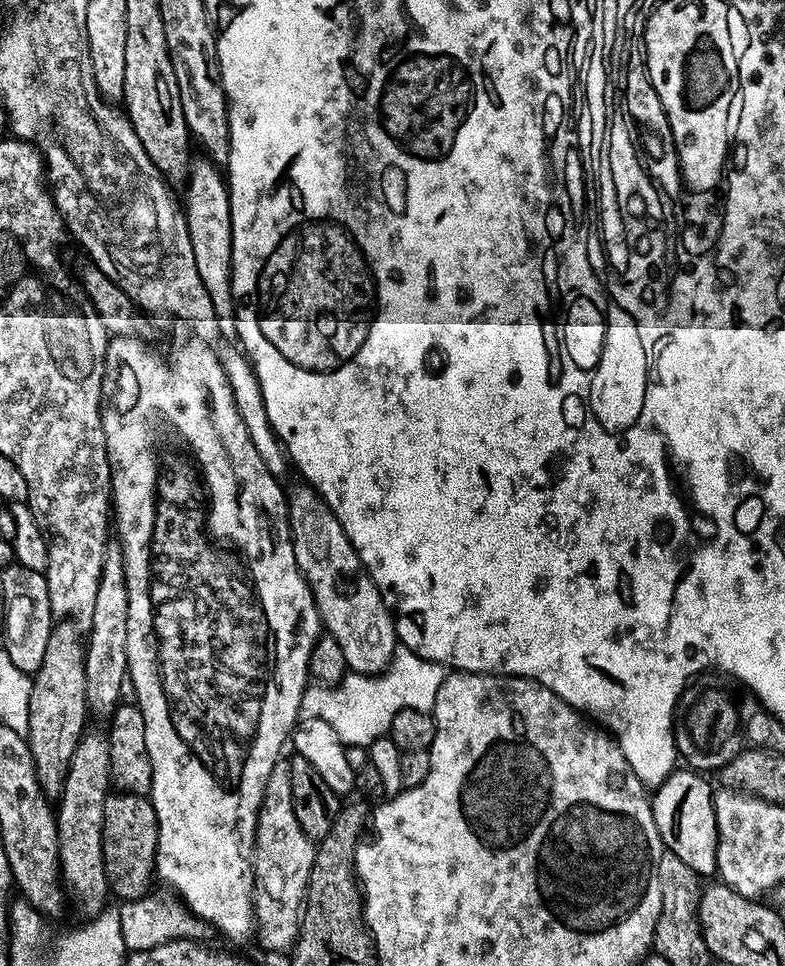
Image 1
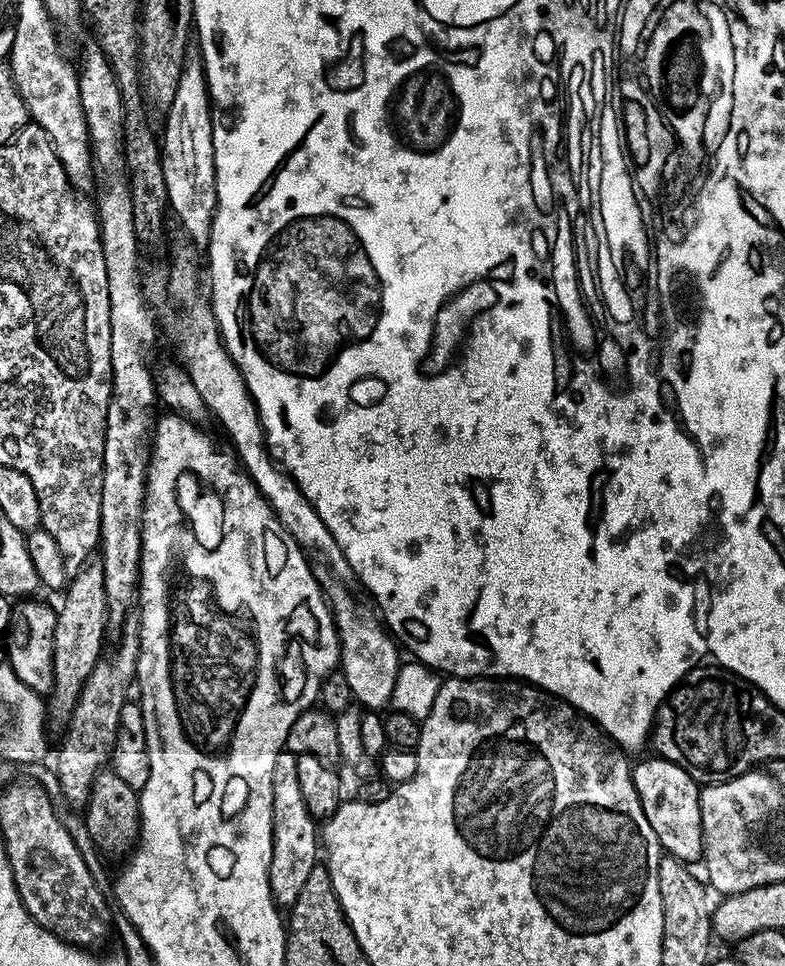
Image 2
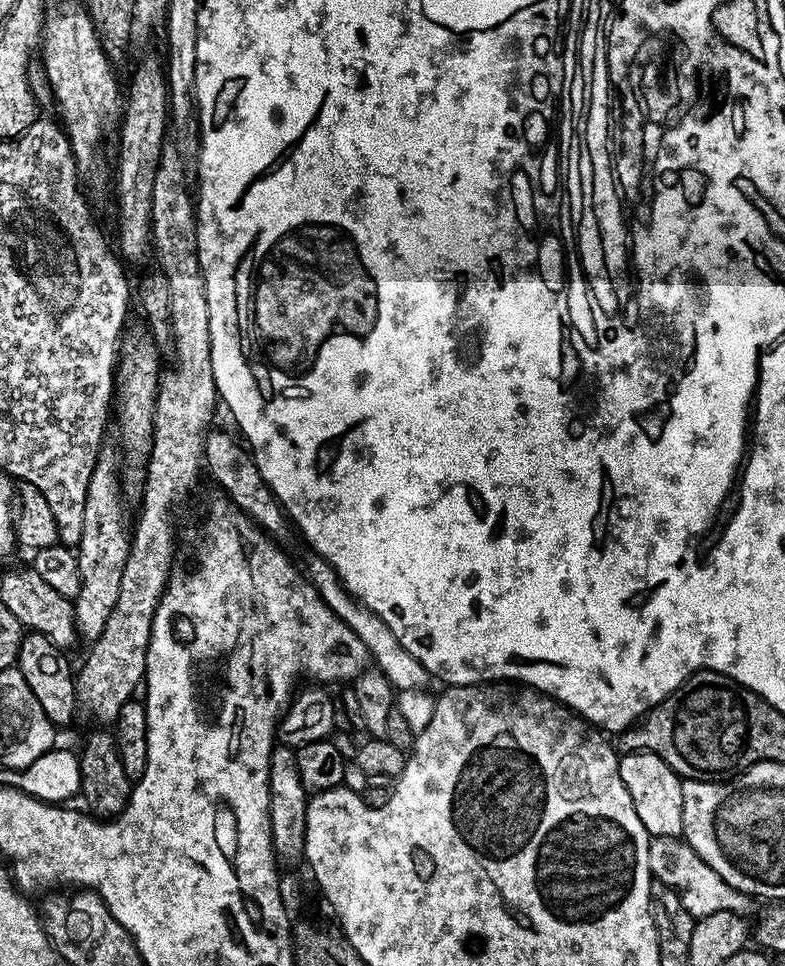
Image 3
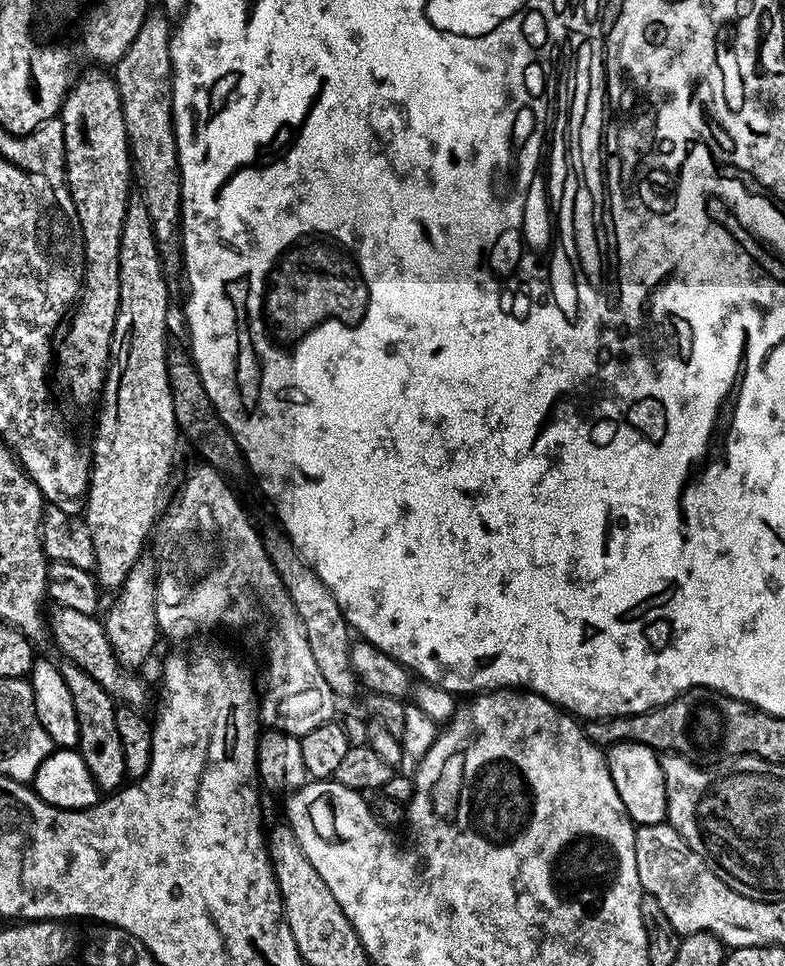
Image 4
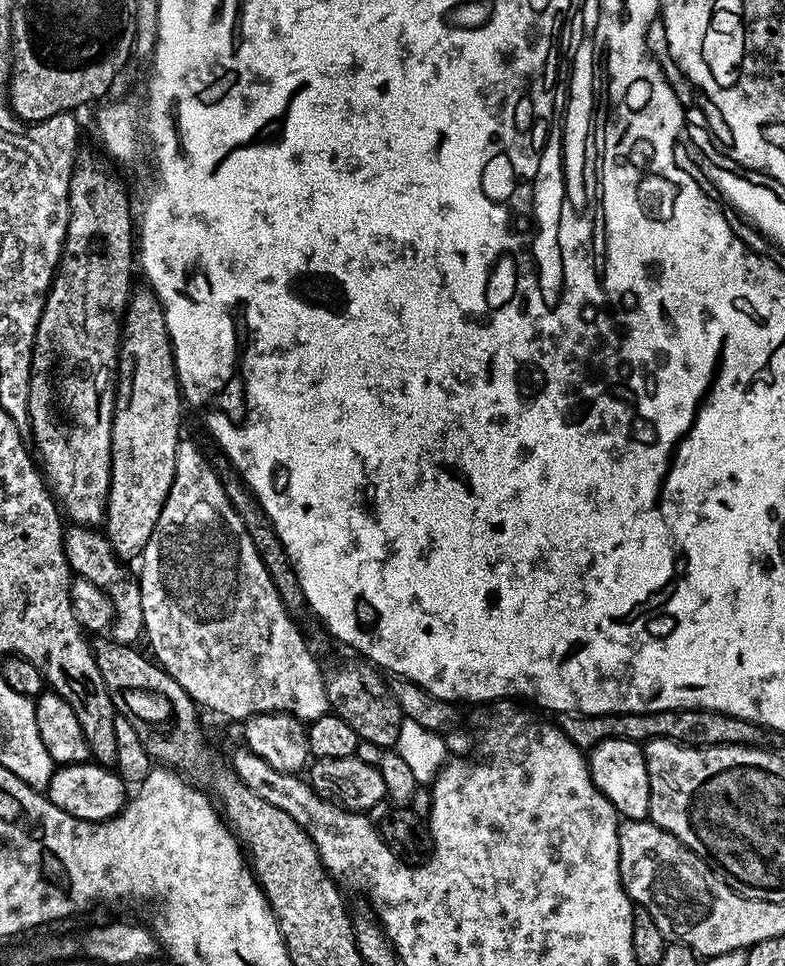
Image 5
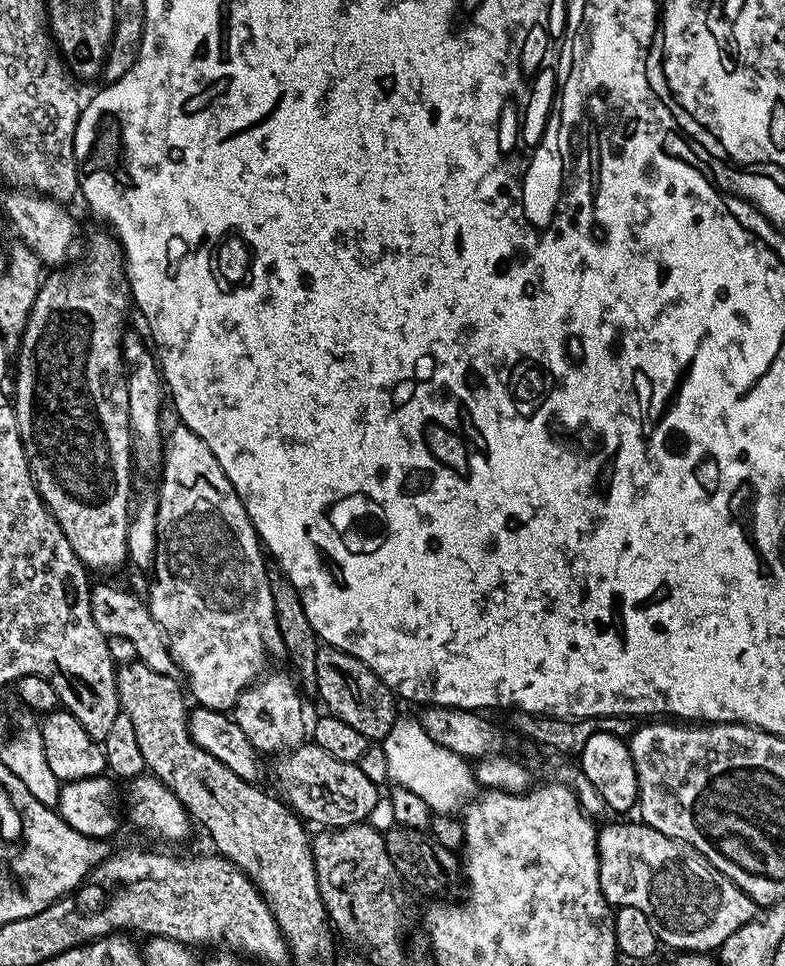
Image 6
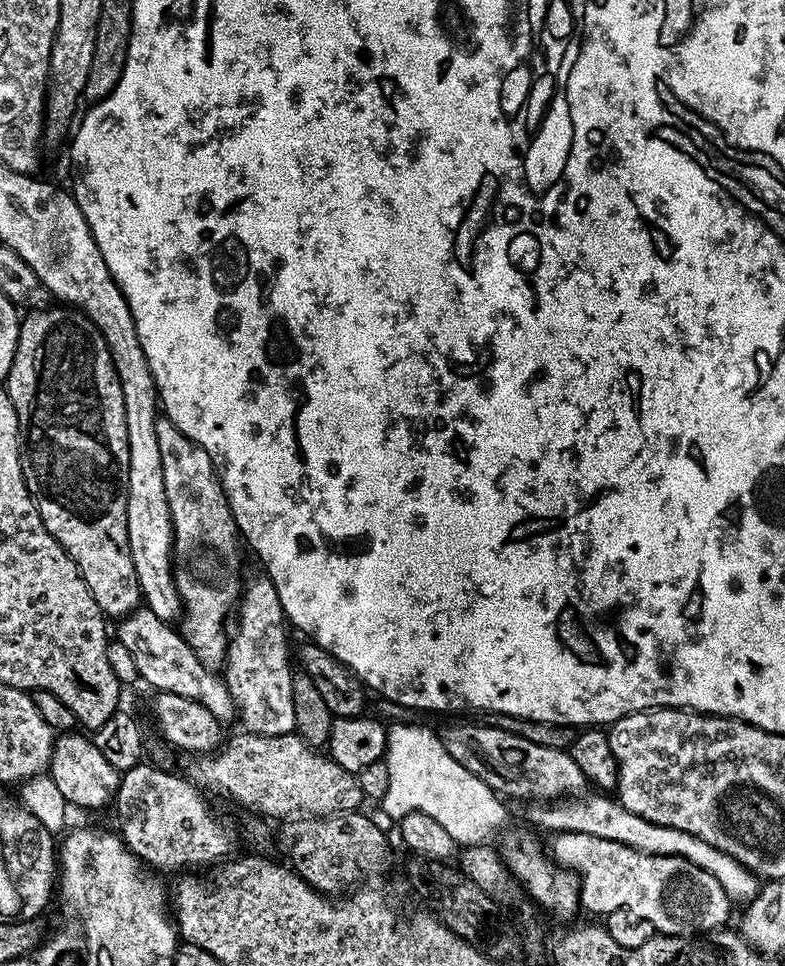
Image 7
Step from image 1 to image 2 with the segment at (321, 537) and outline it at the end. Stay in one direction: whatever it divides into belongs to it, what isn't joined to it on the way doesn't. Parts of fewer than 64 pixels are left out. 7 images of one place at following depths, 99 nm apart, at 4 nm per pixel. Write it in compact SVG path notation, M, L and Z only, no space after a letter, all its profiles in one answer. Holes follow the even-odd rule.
M339 582L327 585L326 599L332 610L332 619L336 621L336 632L340 636L339 671L344 672L350 684L352 699L357 705L365 704L363 707L368 710L384 710L391 705L394 686L398 682L401 649L386 631L385 625L379 619L376 621L363 616L348 594L349 589Z

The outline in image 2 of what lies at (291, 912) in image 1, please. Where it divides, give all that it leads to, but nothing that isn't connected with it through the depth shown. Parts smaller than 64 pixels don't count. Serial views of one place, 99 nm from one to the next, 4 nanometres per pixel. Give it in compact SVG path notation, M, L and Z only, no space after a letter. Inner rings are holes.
M287 750L274 762L272 783L272 857L270 858L270 890L280 906L290 906L302 894L310 870L318 866L318 824L306 810L302 789L298 786L297 753Z

